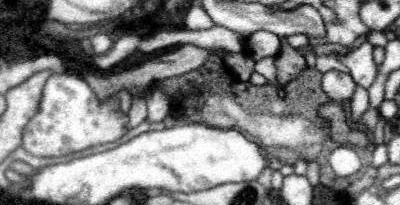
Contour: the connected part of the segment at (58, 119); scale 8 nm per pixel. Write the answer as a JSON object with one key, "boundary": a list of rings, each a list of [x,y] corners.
{"boundary":[[[64,72],[64,74],[52,74],[48,78],[44,92],[42,92],[42,98],[40,98],[40,108],[24,128],[22,148],[26,152],[30,152],[32,156],[56,156],[58,158],[58,156],[82,152],[82,150],[92,148],[92,146],[118,142],[126,132],[128,132],[128,114],[122,112],[120,100],[116,96],[110,96],[106,100],[98,100],[96,92],[78,74]]]}

